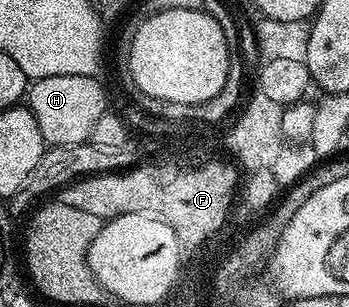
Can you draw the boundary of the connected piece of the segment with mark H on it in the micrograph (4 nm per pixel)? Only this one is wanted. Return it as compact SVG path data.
M57 74L28 83L25 106L37 120L44 145L82 144L90 141L97 120L109 108L107 92L97 81L95 76Z

